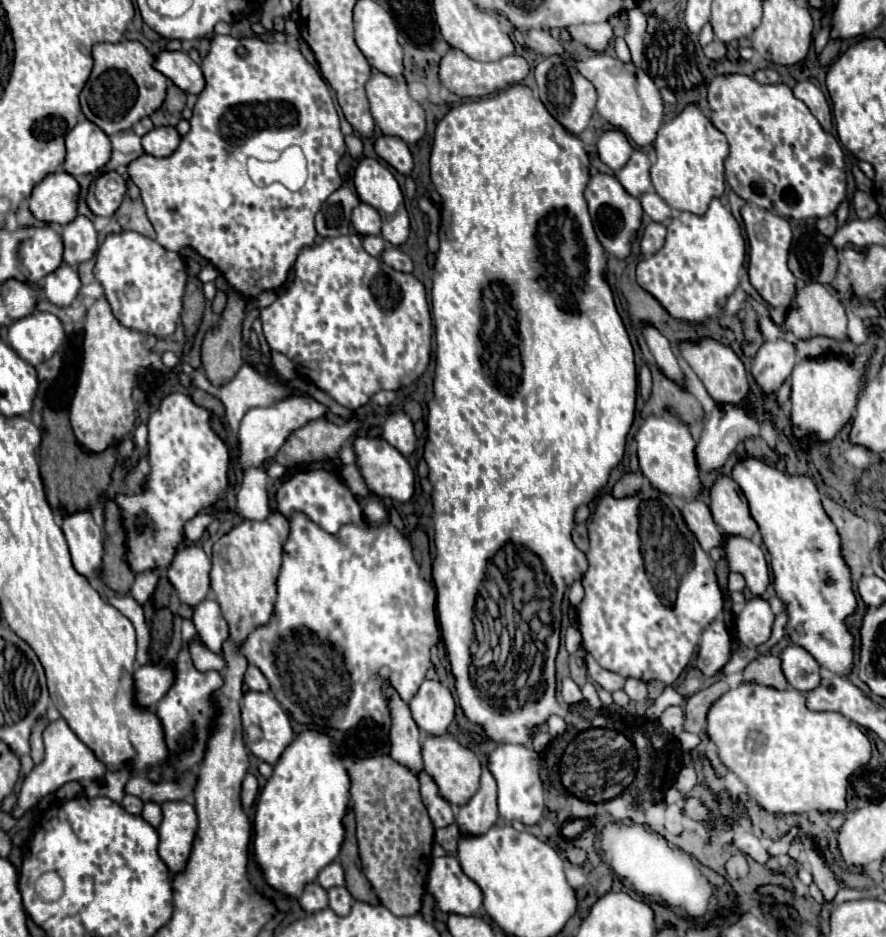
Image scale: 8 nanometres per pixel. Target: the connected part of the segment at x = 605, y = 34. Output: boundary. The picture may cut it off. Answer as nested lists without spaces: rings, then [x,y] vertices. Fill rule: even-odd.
[[[600,22],[600,24],[580,24],[580,26],[572,26],[568,28],[568,32],[572,34],[572,38],[580,44],[584,44],[586,48],[594,50],[594,52],[604,52],[608,48],[608,44],[614,38],[612,26],[608,22]]]

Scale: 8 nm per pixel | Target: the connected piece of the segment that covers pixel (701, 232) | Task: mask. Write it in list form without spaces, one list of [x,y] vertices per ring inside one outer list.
[[[712,200],[703,216],[682,212],[670,220],[664,246],[650,258],[638,262],[636,282],[652,294],[672,318],[704,322],[720,316],[720,308],[726,304],[722,300],[734,294],[744,256],[746,248],[738,222],[720,200]]]

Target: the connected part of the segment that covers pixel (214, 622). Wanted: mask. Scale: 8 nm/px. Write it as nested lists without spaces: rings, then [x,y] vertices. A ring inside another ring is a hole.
[[[212,598],[202,600],[198,606],[194,606],[192,620],[196,624],[198,638],[202,640],[202,644],[210,652],[222,656],[222,646],[228,638],[228,626],[226,626],[226,620],[222,618],[222,610],[218,602]]]

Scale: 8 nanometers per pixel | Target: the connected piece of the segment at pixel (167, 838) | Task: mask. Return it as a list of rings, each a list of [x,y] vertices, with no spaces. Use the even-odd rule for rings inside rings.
[[[184,800],[164,802],[160,808],[164,818],[158,826],[158,854],[170,872],[176,874],[186,866],[192,850],[192,840],[196,834],[196,810],[194,804]]]

